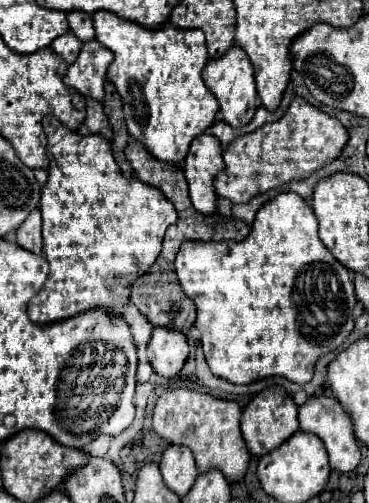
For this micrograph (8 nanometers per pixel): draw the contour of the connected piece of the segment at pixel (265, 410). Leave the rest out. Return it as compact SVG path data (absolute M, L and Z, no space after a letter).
M273 385L269 389L261 391L259 395L255 395L249 401L249 405L245 407L243 417L241 417L243 439L245 439L245 443L249 447L249 451L253 455L257 455L257 457L263 457L265 453L273 451L277 445L281 445L285 439L289 439L297 429L299 429L297 405L281 385Z

